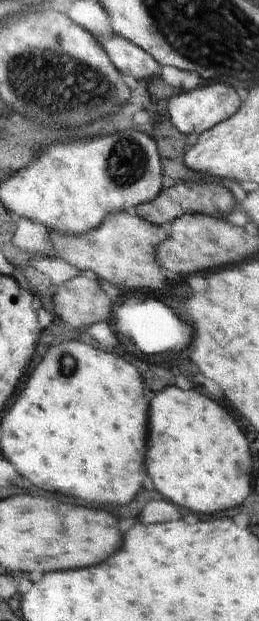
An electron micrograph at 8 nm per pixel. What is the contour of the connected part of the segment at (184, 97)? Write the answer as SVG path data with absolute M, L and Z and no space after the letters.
M211 82L202 88L198 87L192 90L192 92L182 91L176 96L172 96L168 102L168 114L172 124L182 134L187 136L199 135L214 128L214 126L218 126L226 118L232 118L240 110L240 106L242 106L240 97L236 93L236 89L232 88L230 84Z

